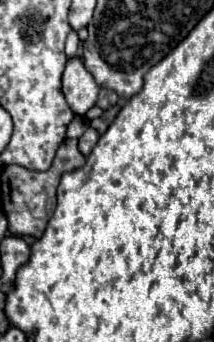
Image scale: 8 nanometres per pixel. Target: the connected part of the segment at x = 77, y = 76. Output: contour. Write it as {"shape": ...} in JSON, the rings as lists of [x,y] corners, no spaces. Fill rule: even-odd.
{"shape":[[[69,57],[63,71],[63,93],[75,115],[85,115],[99,95],[99,85],[79,57]]]}

